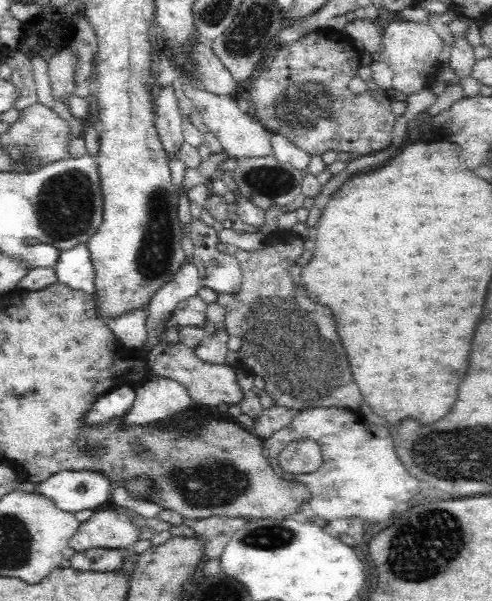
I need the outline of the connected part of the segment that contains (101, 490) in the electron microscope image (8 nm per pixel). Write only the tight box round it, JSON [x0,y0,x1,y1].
[37,470,110,515]

